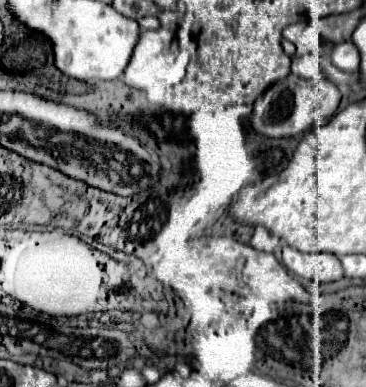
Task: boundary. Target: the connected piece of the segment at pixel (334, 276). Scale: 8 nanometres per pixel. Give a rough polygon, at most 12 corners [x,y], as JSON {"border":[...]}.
{"border":[[286,245],[282,261],[298,277],[330,283],[344,277],[334,253]]}

